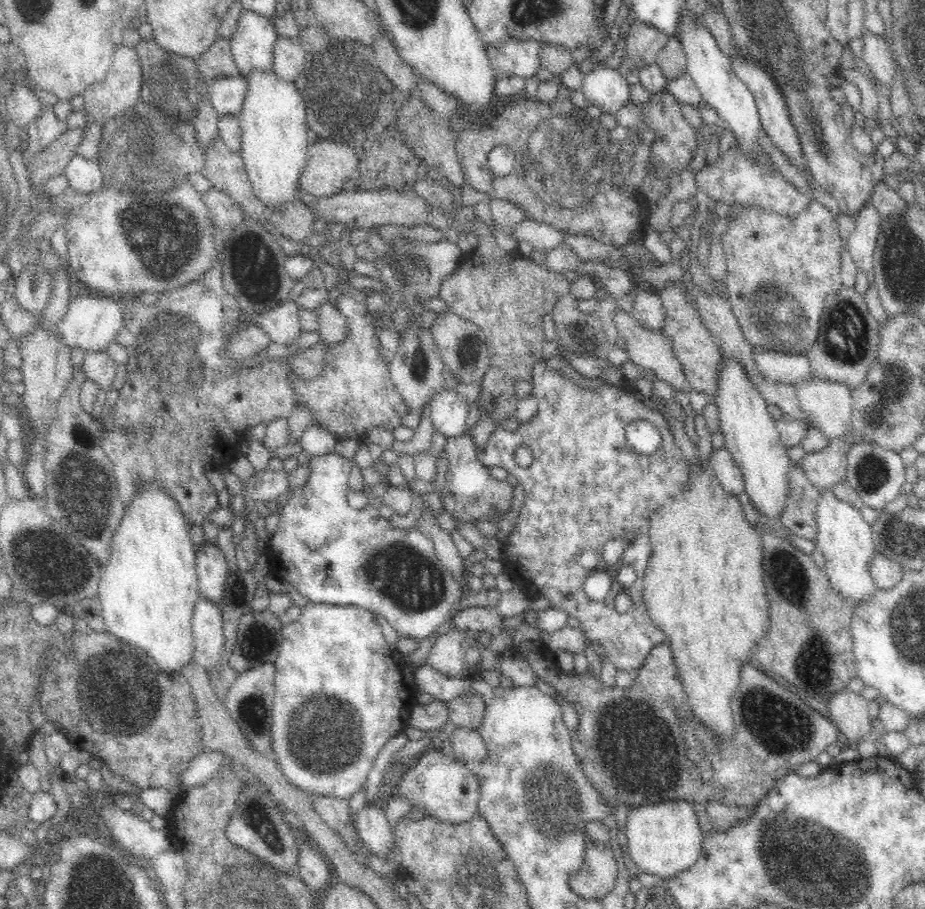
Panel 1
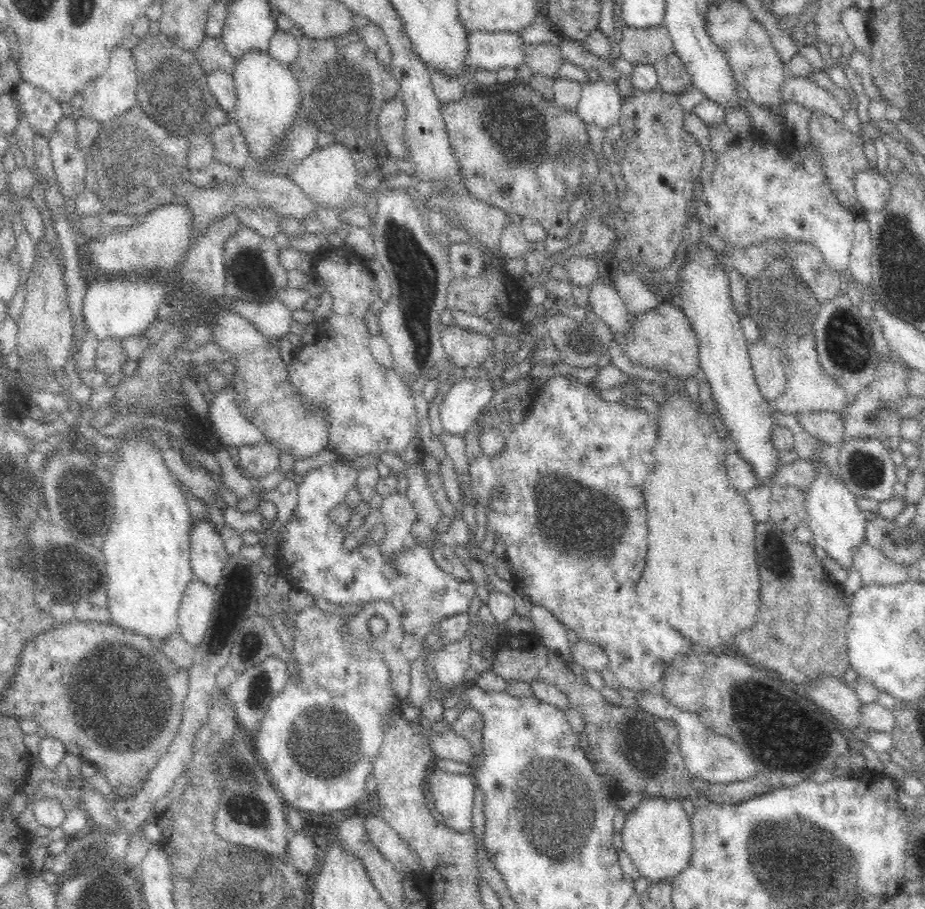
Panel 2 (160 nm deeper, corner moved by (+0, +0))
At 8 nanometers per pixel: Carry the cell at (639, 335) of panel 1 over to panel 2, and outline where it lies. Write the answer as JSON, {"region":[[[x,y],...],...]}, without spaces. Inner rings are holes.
{"region":[[[606,274],[597,275],[587,288],[589,306],[606,323],[612,334],[626,332],[630,328],[630,313]]]}

